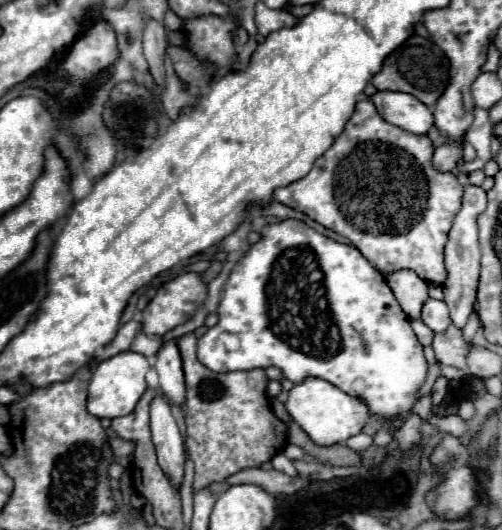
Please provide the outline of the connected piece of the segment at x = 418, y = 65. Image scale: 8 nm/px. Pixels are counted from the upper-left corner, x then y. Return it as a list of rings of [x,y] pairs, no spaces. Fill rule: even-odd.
[[[411,36],[405,44],[401,44],[395,52],[391,52],[385,60],[385,66],[379,74],[373,76],[373,86],[377,90],[389,92],[405,92],[421,100],[425,106],[433,106],[441,94],[447,90],[451,80],[449,60],[443,50],[423,36]]]

